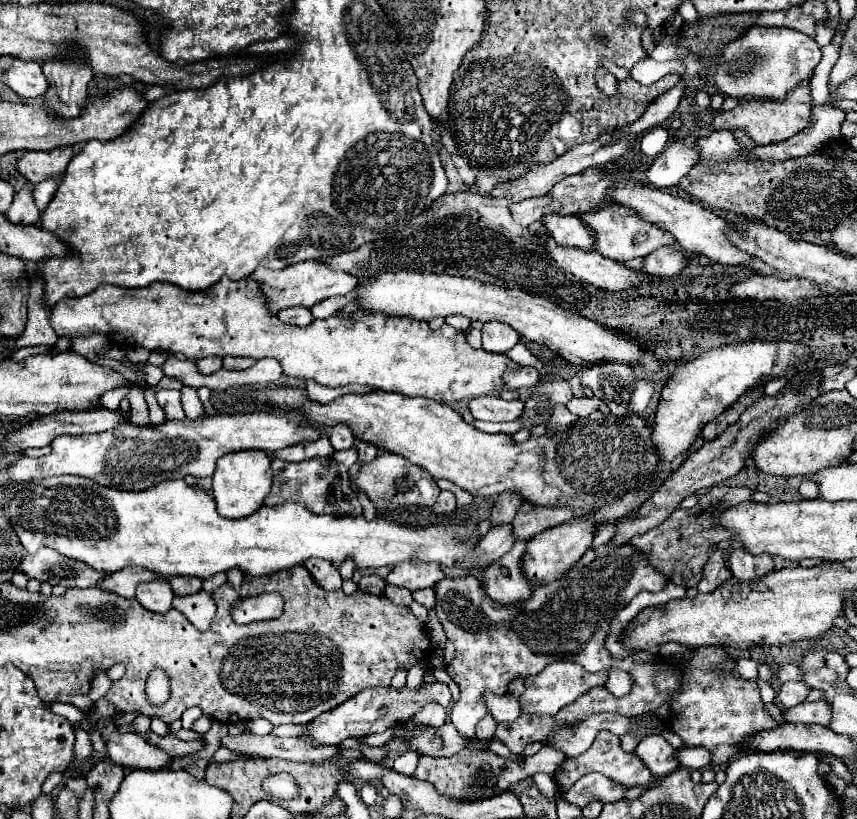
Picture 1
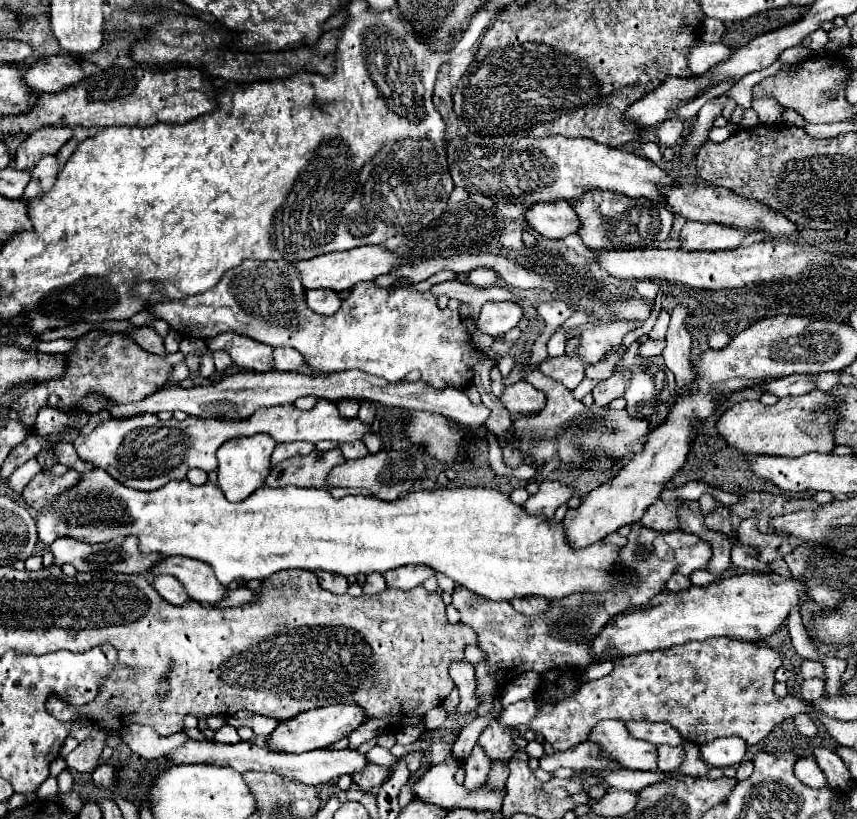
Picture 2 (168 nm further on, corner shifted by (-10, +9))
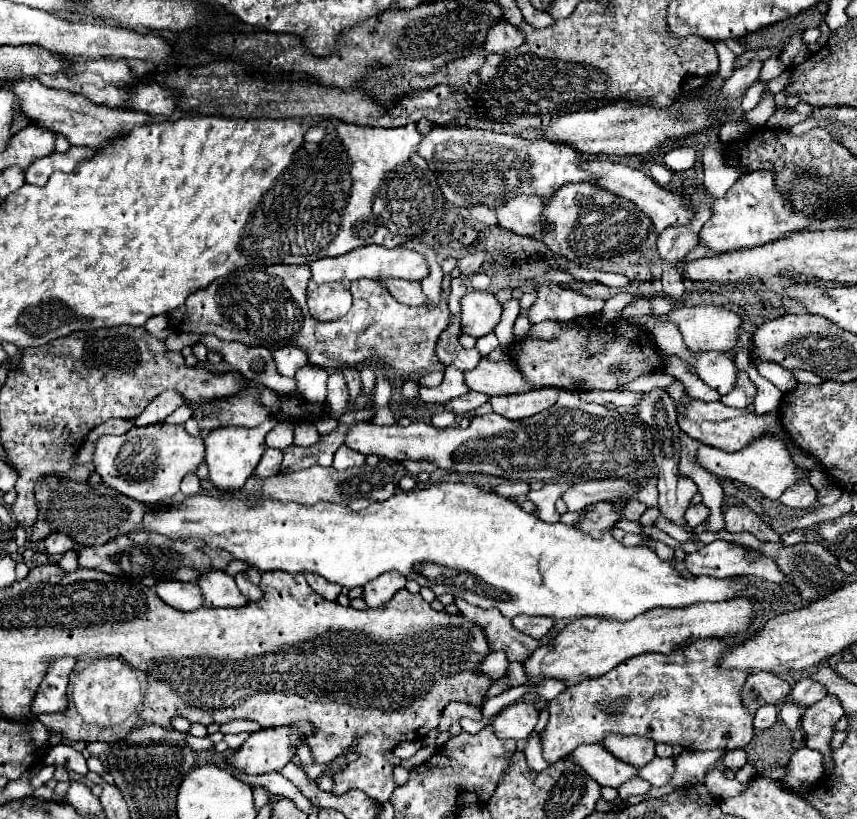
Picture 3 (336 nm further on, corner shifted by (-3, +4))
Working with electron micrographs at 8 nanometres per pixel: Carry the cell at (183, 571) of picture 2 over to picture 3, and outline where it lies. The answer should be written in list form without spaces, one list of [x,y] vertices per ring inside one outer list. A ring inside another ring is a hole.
[[[208,568],[200,574],[198,582],[204,598],[204,606],[210,608],[228,608],[228,606],[246,606],[248,600],[240,594],[234,578],[224,570]]]

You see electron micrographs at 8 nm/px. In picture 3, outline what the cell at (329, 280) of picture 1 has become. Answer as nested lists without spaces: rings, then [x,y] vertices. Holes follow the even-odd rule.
[[[364,246],[356,248],[348,254],[336,256],[336,258],[322,258],[310,264],[312,270],[312,282],[326,284],[326,282],[342,282],[350,280],[356,282],[360,278],[372,278],[372,280],[386,280],[386,278],[402,278],[402,280],[422,280],[428,274],[428,266],[422,254],[406,250],[406,248],[384,248],[384,246]]]

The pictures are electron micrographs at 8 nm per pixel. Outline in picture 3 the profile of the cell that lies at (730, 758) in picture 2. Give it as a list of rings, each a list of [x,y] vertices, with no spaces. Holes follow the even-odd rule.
[[[734,748],[734,750],[726,750],[722,756],[722,766],[730,768],[730,770],[738,770],[746,764],[746,750],[742,748]]]

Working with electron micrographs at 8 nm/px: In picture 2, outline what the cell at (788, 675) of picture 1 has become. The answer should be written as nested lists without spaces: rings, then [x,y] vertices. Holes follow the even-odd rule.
[[[803,661],[801,673],[803,673],[803,679],[811,679],[811,677],[825,679],[825,669],[823,669],[823,665],[819,661]]]

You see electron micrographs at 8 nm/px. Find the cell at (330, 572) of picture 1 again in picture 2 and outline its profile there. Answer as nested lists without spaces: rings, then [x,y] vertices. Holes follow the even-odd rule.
[[[317,571],[317,579],[319,579],[319,585],[335,595],[345,595],[349,585],[347,585],[347,579],[343,575],[333,575],[329,571]]]

